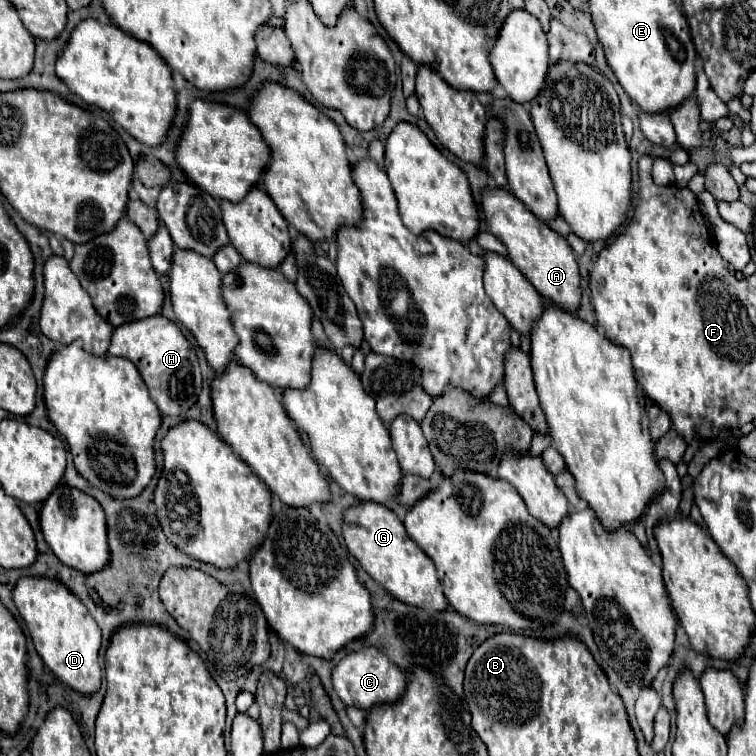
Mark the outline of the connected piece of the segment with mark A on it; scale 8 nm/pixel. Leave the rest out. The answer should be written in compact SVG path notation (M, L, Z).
M503 187L483 189L481 209L485 213L489 231L507 247L509 259L535 285L535 289L561 309L577 311L581 301L579 269L567 239L561 237L557 231L553 231L539 217L535 217L523 203L519 203L519 199L515 199L513 191L509 189Z

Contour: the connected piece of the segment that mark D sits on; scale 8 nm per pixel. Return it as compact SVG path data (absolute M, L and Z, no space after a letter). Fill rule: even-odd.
M21 577L11 597L31 633L39 657L55 677L79 693L95 693L101 687L101 667L97 659L101 631L83 601L61 583L47 577Z

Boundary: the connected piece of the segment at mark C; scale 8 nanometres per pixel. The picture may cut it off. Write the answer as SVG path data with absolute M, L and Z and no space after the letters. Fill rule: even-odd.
M363 647L359 651L347 653L347 657L343 657L335 665L333 689L345 705L359 707L359 709L371 709L377 703L393 703L395 699L399 699L399 695L403 695L405 673L395 663L391 663L379 649Z

